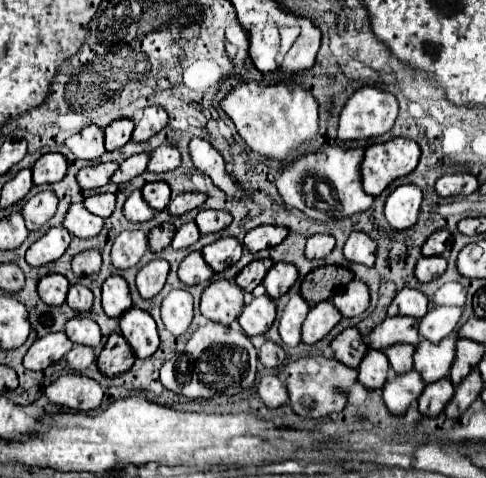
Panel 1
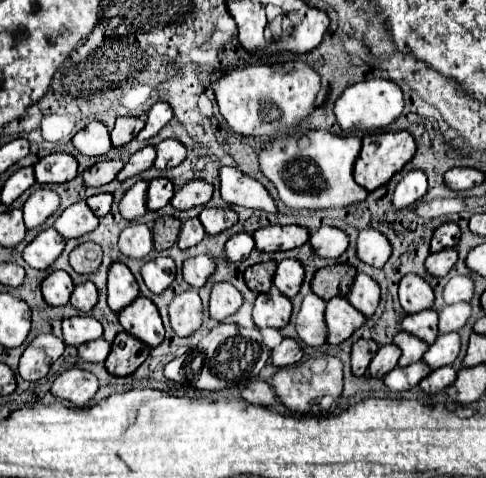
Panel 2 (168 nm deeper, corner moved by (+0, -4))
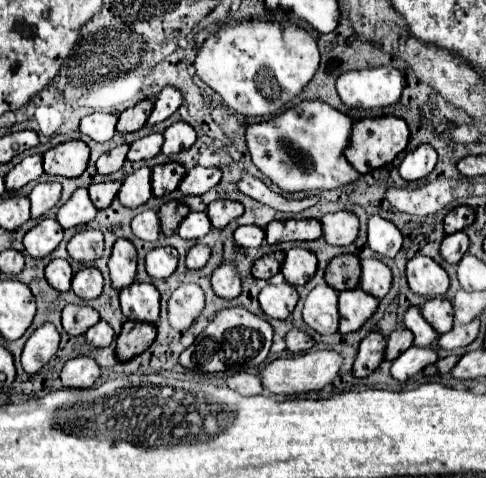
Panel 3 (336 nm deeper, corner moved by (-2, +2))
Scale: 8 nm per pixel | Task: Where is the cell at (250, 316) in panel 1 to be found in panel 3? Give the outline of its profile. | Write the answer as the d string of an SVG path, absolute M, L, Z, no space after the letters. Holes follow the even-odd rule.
M282 282L278 286L268 284L260 292L260 306L270 318L286 320L298 302L298 292L292 284Z

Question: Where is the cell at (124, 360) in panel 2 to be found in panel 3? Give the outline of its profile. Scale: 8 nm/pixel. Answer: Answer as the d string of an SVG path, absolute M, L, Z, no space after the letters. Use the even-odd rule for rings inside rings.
M126 322L116 342L116 354L120 360L130 360L142 354L156 338L156 324Z

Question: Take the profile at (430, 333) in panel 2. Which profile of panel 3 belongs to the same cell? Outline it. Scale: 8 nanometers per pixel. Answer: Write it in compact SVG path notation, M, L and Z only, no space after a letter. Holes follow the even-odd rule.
M434 296L434 298L428 298L428 302L422 306L422 316L438 334L444 334L452 328L454 310L444 296Z

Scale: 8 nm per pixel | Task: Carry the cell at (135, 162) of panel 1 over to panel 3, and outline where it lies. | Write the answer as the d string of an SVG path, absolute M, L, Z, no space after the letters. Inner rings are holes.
M148 134L130 144L128 160L132 160L132 162L148 160L148 158L154 158L160 150L162 150L162 134Z

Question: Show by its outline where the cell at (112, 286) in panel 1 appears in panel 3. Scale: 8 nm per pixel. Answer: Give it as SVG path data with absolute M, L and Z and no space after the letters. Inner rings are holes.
M124 238L116 240L108 268L110 268L110 278L114 288L122 290L124 286L132 284L136 276L136 248L130 240L124 240Z

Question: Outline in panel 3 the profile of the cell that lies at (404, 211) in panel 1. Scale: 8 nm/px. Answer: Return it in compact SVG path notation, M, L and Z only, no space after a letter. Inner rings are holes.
M420 144L416 150L408 152L400 164L400 176L406 182L416 182L426 178L436 166L436 150L430 144Z

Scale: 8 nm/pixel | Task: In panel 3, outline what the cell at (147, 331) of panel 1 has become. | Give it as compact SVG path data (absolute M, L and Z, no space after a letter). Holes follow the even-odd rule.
M132 282L130 286L120 290L120 306L122 314L128 320L154 324L160 314L160 292L154 284Z

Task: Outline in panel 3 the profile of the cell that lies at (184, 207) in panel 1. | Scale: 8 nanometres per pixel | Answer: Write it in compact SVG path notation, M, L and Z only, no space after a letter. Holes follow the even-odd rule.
M194 166L192 170L186 172L186 176L180 182L180 190L184 194L194 194L200 196L204 192L208 192L210 188L214 188L222 178L220 168L212 166L212 168L204 168L204 166Z

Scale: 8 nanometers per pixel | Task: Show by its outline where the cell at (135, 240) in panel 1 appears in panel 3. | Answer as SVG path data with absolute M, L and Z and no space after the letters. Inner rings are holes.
M154 210L140 212L140 214L132 220L132 232L134 232L140 240L156 242L158 236L160 236L160 220L158 220L158 214L156 214Z

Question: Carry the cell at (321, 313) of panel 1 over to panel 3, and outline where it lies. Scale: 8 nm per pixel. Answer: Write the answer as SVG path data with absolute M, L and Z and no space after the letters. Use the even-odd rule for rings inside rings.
M362 288L356 290L344 290L338 298L340 308L340 332L350 334L356 332L376 310L378 298L372 294L364 294Z

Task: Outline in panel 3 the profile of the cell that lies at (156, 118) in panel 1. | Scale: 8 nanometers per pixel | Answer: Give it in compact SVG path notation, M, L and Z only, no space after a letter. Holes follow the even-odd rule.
M166 86L160 94L158 94L158 100L154 102L154 110L148 118L148 124L156 124L156 122L162 122L166 118L170 118L178 108L180 104L184 102L182 94L178 88L172 88L172 86Z

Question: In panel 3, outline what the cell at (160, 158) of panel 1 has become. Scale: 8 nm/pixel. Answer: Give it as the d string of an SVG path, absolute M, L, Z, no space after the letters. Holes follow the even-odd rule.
M176 122L166 128L164 132L164 146L162 154L178 154L182 150L188 150L196 142L196 132L188 122Z

